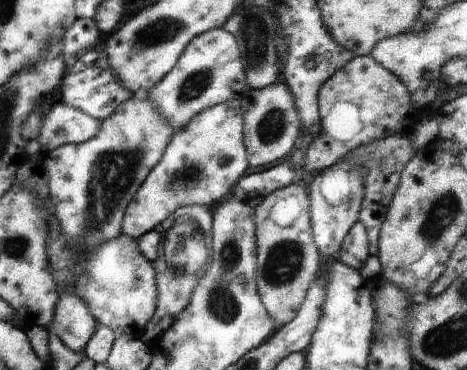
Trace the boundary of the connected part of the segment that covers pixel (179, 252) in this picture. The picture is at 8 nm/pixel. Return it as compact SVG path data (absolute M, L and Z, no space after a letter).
M216 204L183 207L171 214L157 226L162 236L157 259L152 262L155 268L155 283L158 283L158 307L154 318L149 319L140 341L147 345L160 339L171 325L189 306L193 291L199 285L199 279L207 272L213 259L213 213Z

